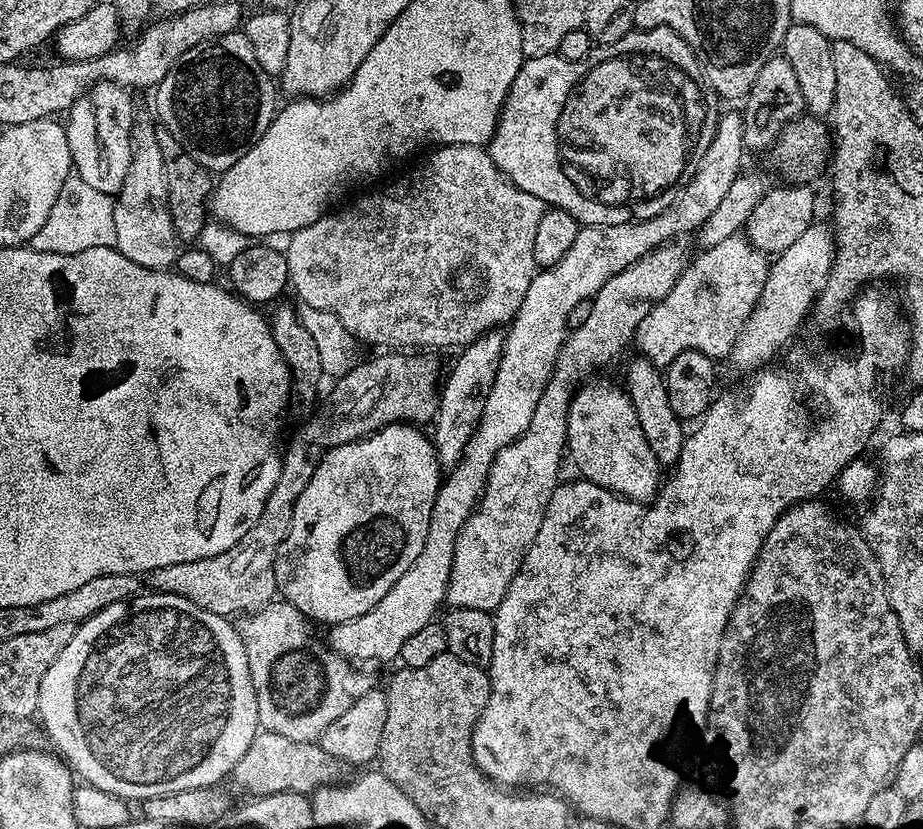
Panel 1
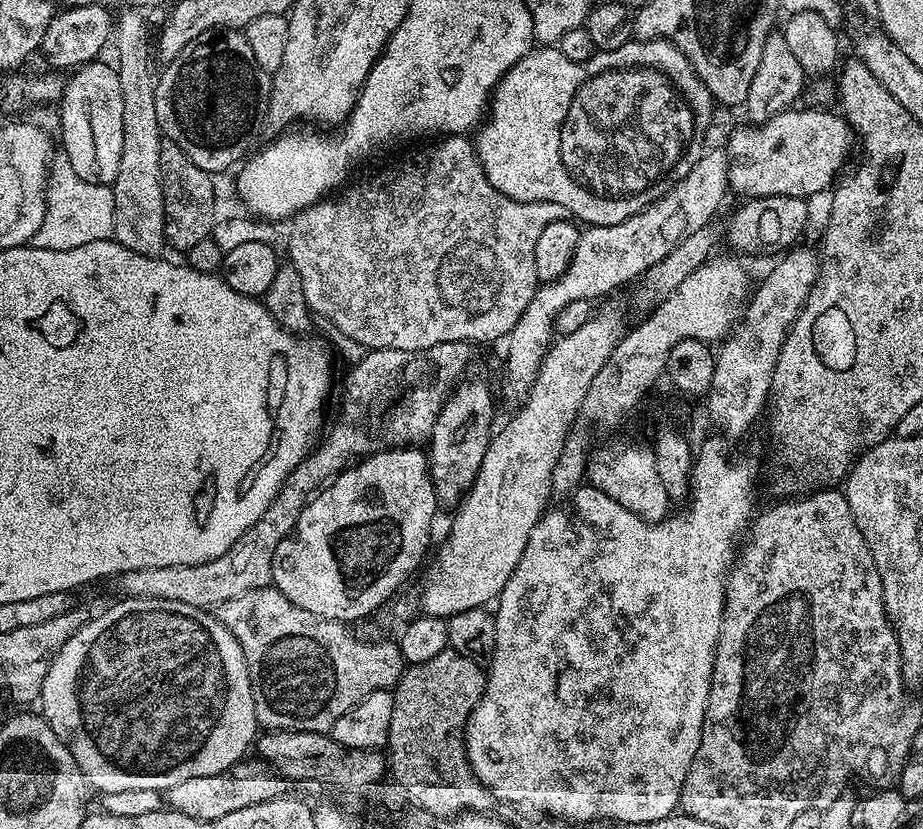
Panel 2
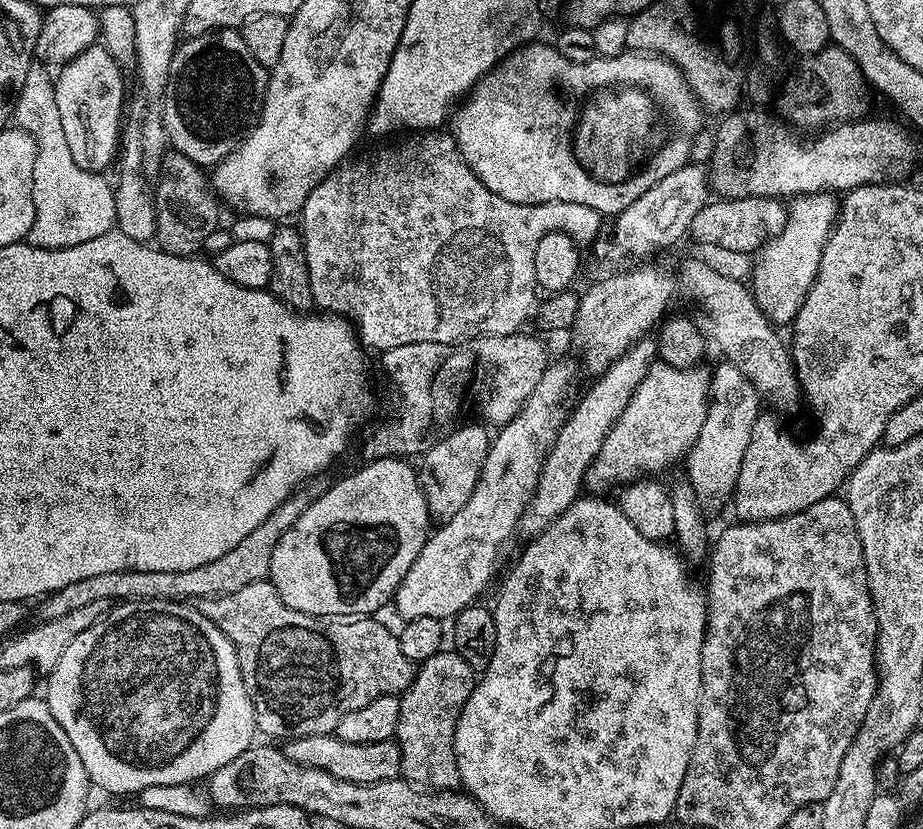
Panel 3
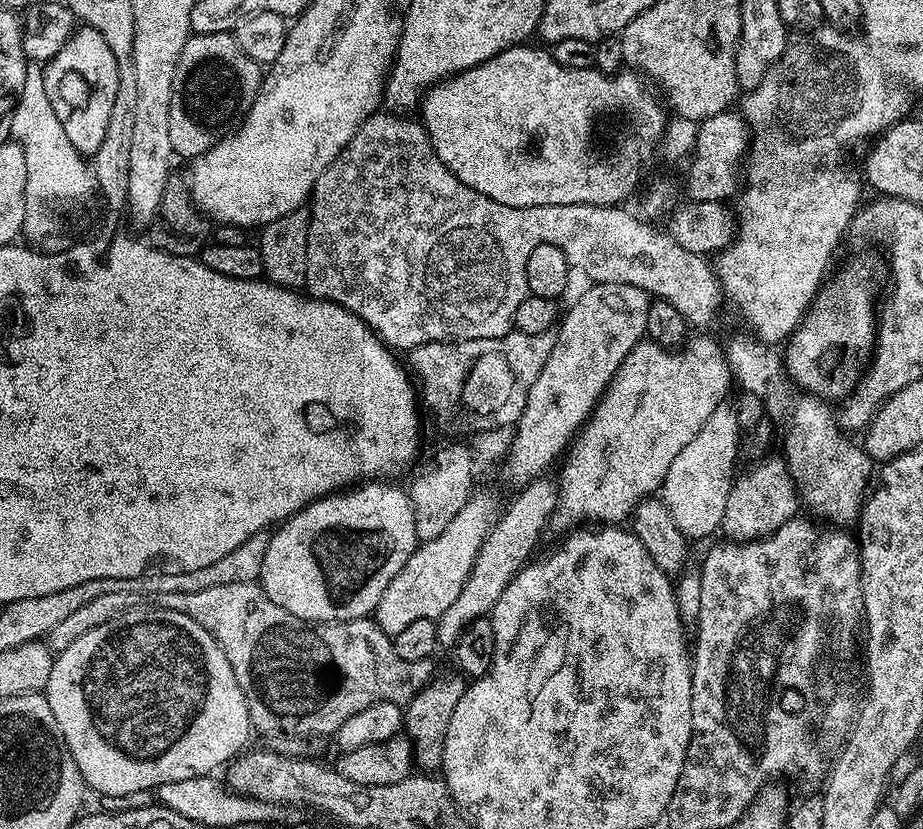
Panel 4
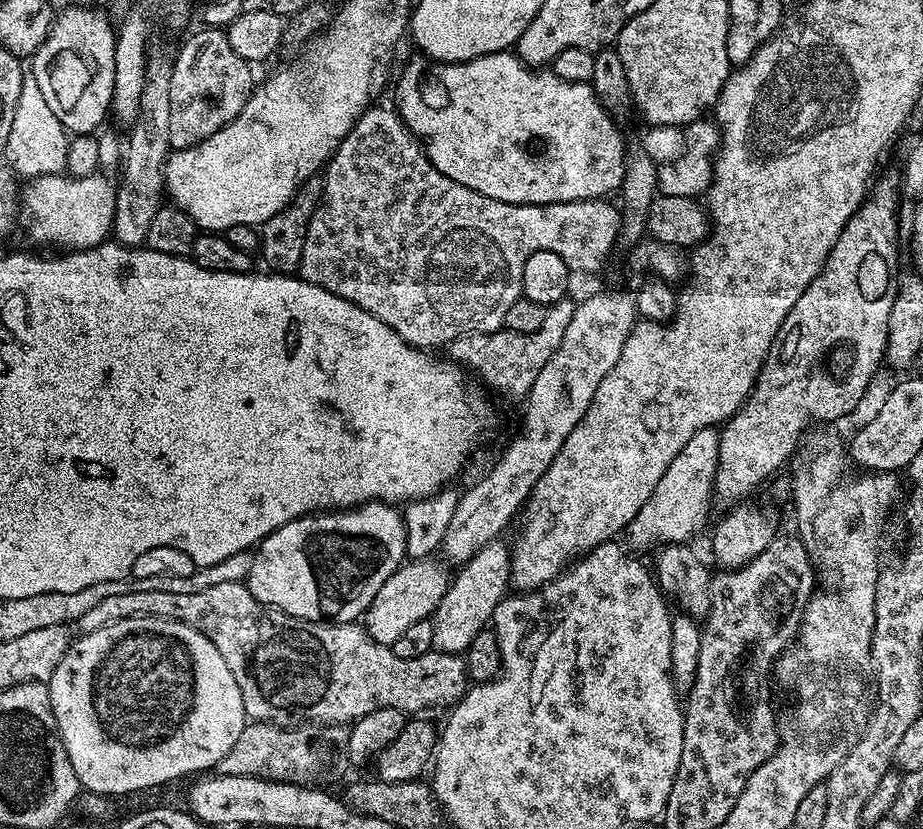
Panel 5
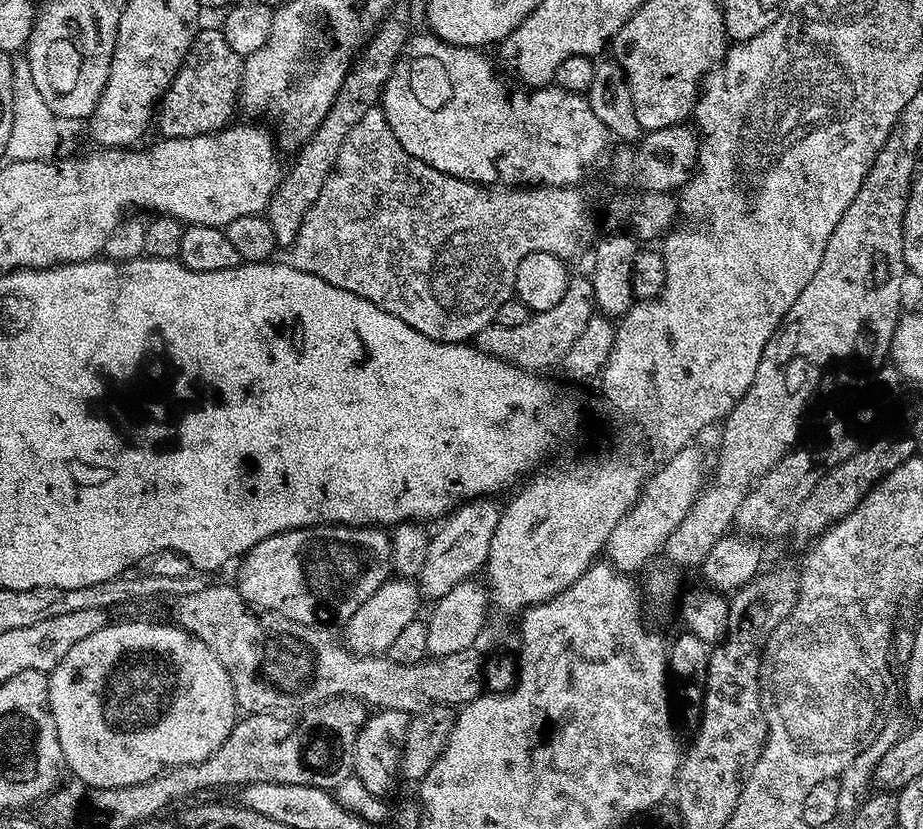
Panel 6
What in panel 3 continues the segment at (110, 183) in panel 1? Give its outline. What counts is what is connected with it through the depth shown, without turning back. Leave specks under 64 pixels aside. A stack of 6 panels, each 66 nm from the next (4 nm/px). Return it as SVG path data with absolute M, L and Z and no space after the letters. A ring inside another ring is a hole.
M103 46L86 49L78 54L78 58L63 65L59 72L54 80L58 118L62 118L62 130L66 134L70 154L82 170L103 173L104 168L111 164L113 167L122 137L120 110L124 106L125 75Z

